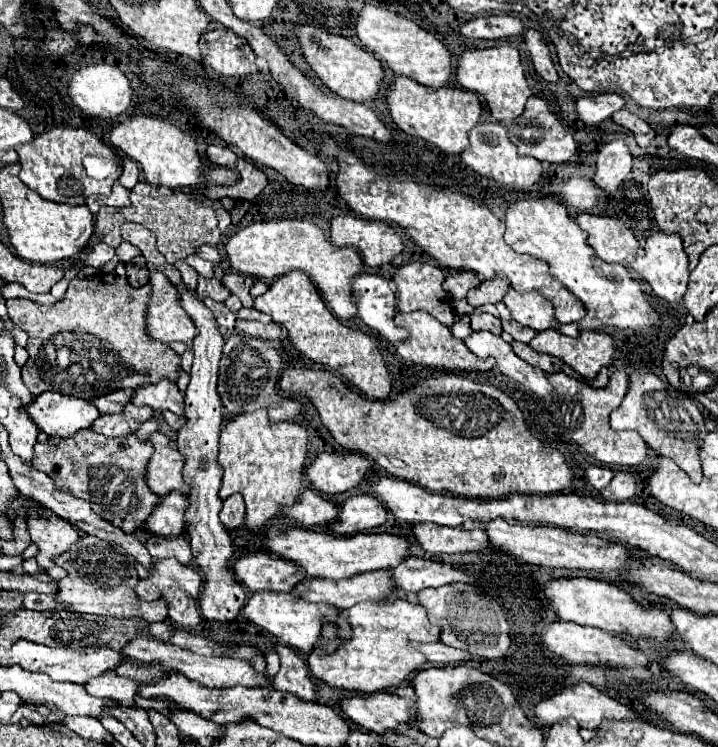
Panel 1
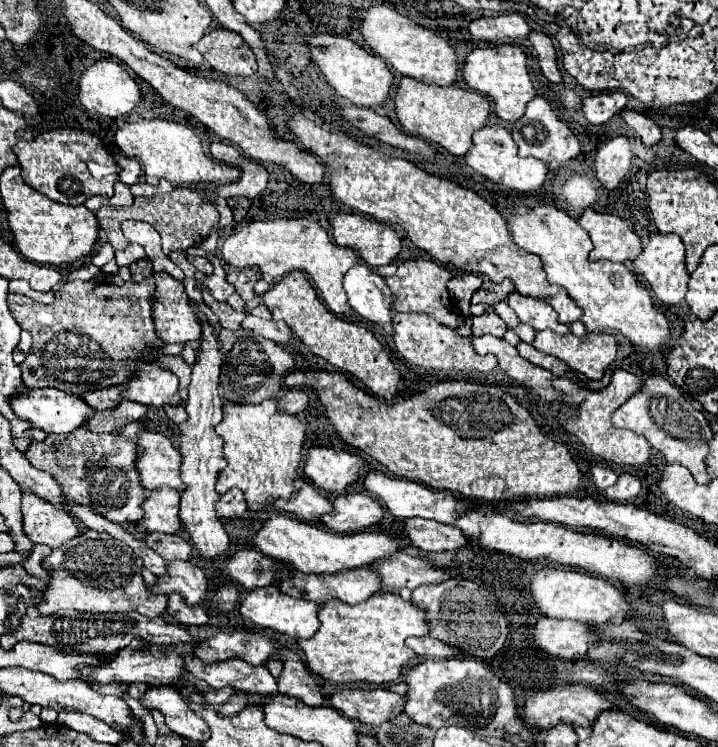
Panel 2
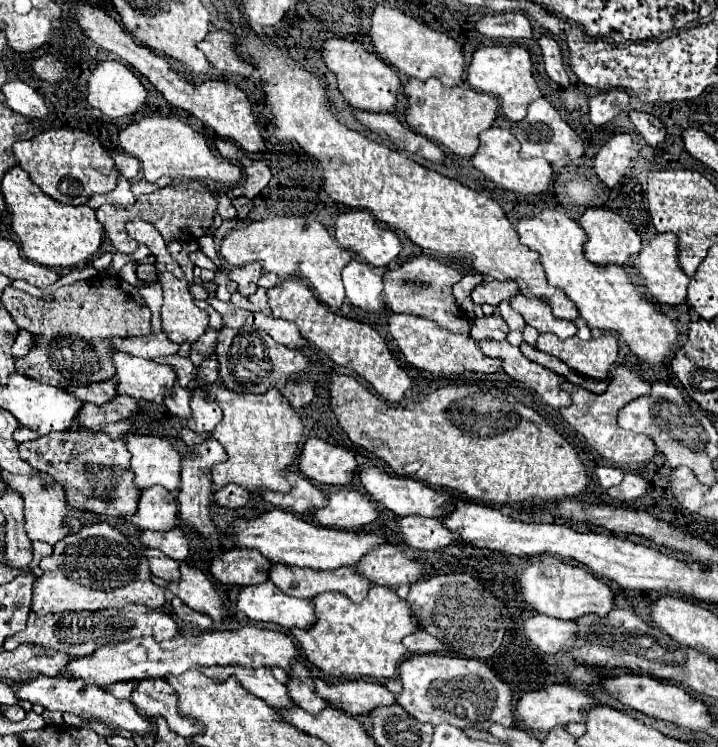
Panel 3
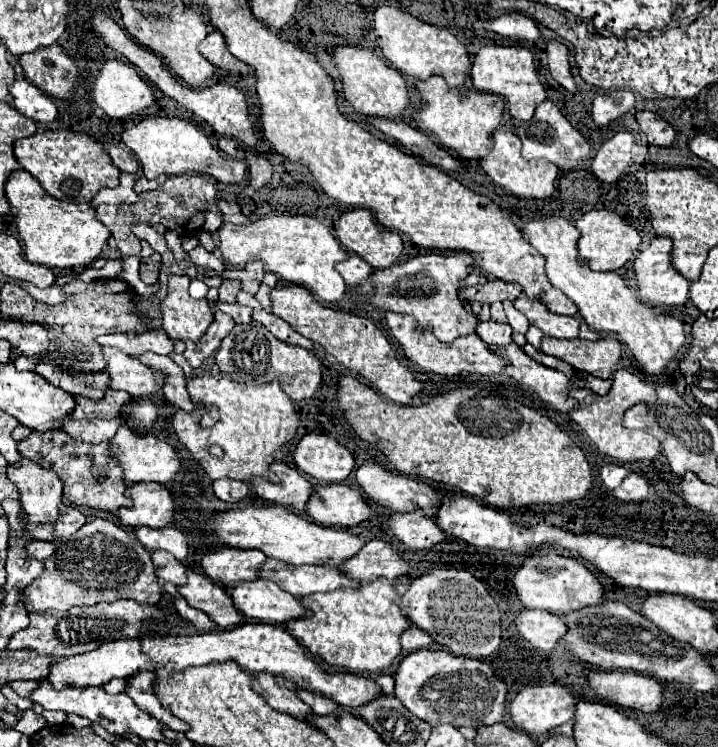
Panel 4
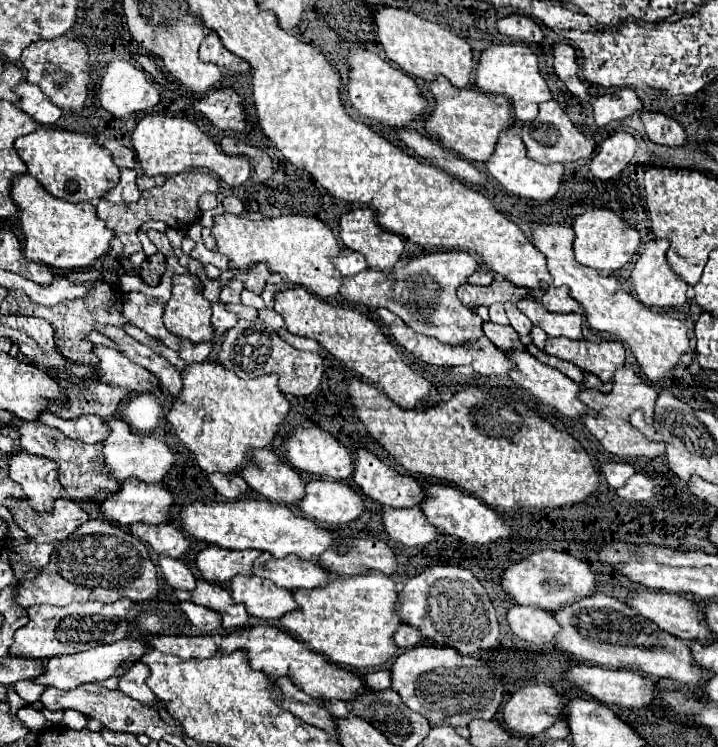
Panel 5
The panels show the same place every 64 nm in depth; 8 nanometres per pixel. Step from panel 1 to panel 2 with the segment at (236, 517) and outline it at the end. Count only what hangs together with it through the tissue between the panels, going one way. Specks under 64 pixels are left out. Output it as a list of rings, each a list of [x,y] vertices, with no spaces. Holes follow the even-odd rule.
[[[236,488],[228,490],[220,502],[216,504],[216,510],[220,514],[220,518],[240,518],[246,512],[246,500],[244,494]]]

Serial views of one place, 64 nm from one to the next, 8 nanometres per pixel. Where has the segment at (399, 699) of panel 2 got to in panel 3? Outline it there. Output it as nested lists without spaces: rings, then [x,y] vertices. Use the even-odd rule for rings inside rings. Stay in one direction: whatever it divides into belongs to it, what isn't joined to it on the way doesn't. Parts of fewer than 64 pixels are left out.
[[[314,680],[316,692],[330,702],[330,706],[336,706],[338,710],[344,710],[346,714],[360,716],[360,714],[372,714],[380,706],[392,706],[396,704],[396,694],[388,692],[382,684],[376,682],[340,682],[340,684],[328,684],[324,680]]]

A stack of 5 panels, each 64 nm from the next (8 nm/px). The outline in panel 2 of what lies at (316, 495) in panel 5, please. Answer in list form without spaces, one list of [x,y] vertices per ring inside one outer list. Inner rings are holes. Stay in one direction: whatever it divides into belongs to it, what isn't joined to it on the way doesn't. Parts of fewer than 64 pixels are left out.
[[[344,494],[332,504],[334,512],[322,516],[322,524],[332,532],[358,532],[384,518],[384,508],[368,494]]]

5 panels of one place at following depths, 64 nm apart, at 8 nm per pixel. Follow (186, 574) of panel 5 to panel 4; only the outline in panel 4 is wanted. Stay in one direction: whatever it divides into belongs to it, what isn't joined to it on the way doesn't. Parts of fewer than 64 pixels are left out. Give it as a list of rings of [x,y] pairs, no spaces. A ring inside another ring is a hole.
[[[152,552],[152,562],[158,578],[164,578],[176,586],[186,584],[186,568],[182,562],[172,558],[168,552]]]

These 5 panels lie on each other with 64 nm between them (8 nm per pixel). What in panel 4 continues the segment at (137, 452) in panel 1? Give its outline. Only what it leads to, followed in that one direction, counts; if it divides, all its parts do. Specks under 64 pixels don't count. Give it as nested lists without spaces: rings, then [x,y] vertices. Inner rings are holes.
[[[50,430],[50,432],[32,432],[26,440],[18,444],[18,452],[36,462],[38,466],[52,468],[58,478],[66,486],[64,494],[64,504],[68,506],[88,506],[94,510],[102,512],[116,512],[120,508],[132,506],[132,500],[126,498],[126,482],[120,466],[114,464],[112,452],[110,452],[110,442],[82,442],[72,436],[68,436],[64,430]]]

